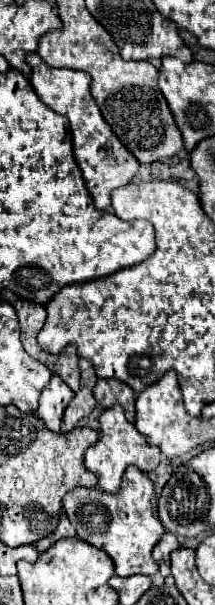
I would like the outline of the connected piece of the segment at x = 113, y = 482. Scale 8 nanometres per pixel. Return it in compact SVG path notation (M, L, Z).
M113 405L111 409L105 409L99 417L101 423L101 435L99 441L87 449L85 453L85 465L89 471L97 473L99 477L99 487L107 493L117 493L121 487L121 477L127 469L127 465L135 465L139 467L143 473L153 471L159 461L161 461L161 453L159 447L153 447L147 443L147 439L133 427L133 423L129 423L125 419L123 407L121 405Z

